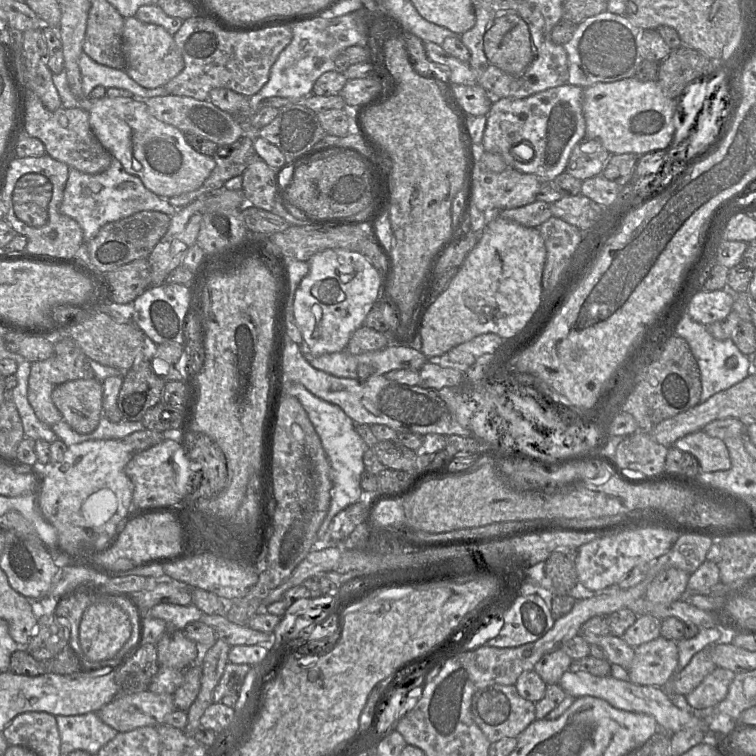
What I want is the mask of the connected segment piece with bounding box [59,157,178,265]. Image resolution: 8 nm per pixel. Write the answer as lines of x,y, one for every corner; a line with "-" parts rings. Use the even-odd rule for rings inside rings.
112,157
109,167
102,173
85,174
69,167
69,176
64,187
60,212
74,219
83,231
83,243
75,257
91,265
87,244
107,223
118,221
140,211
159,211
172,217
178,208
173,207
168,199
164,199
148,190
142,181
128,174
121,163

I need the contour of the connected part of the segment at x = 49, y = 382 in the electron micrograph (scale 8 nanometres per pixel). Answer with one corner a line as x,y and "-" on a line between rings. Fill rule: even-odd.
65,337
54,344
54,352
50,358
31,363
28,380
27,399
37,418
49,427
60,422
62,414
52,401
52,392
60,384
77,379
94,379
95,374
91,368
88,357
71,337

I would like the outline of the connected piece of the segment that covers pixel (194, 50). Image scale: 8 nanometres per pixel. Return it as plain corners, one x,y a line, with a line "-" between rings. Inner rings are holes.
198,15
183,21
173,39
182,55
184,68
163,87
170,95
199,101
208,100
210,91
215,88
230,89
247,97
256,94
267,83
271,67
293,36
290,26
243,33
230,31
208,16

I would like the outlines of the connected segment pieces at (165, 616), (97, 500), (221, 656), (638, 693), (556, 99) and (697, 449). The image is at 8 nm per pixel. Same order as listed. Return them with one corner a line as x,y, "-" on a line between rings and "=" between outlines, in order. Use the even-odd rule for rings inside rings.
160,603
147,611
147,616
159,618
167,623
167,630
184,630
187,625
199,621
203,612
195,605
=
102,488
89,496
81,507
86,529
92,531
104,525
116,512
116,495
108,488
=
221,639
207,649
202,649
200,666
202,669
200,691
186,711
188,723
183,730
186,734
194,735
195,731
202,729
200,718
205,710
213,703
213,691
221,679
228,664
230,645
=
568,670
562,675
558,684
567,695
575,698
592,696
605,700
611,706
620,710
653,716
662,731
668,735
688,728
688,723
694,718
701,719
704,717
697,712
685,712
673,705
669,696
661,687
636,685
630,681
616,679
611,675
598,677
587,672
571,672
=
566,83
522,99
492,98
481,143
483,151
501,155
509,168
534,174
541,183
553,181
565,172
573,148
585,138
583,90
-
521,142
534,150
534,157
529,162
519,162
512,155
512,148
=
703,430
677,439
674,446
682,452
693,454
698,460
700,472
722,471
731,467
729,451
724,441

